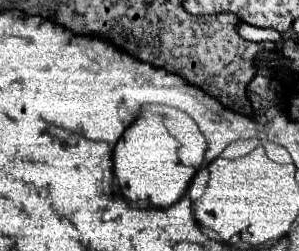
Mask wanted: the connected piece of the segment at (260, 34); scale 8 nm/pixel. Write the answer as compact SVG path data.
M245 22L239 24L239 34L243 34L243 38L247 38L251 42L263 42L263 40L279 42L283 38L277 30L271 30L271 28L255 28L255 26L249 26Z

